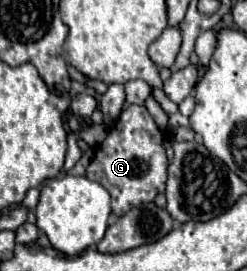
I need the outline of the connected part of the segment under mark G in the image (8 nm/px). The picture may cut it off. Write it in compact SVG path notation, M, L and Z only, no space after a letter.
M130 105L118 117L108 137L96 149L94 159L86 169L86 177L104 185L112 197L112 213L122 215L140 203L152 203L166 187L166 133L154 123L144 105Z

